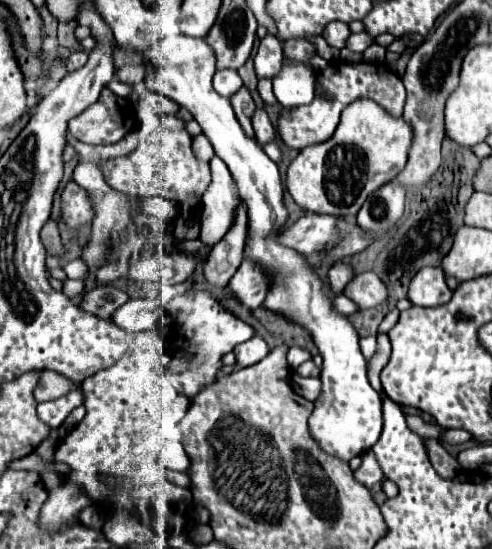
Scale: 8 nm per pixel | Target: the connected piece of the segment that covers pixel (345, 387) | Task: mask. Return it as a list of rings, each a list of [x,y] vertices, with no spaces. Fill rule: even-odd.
[[[178,35],[148,47],[142,51],[142,55],[146,63],[154,67],[148,69],[144,81],[146,87],[186,107],[202,127],[202,133],[212,143],[216,155],[228,165],[238,185],[238,193],[248,205],[250,235],[244,255],[266,267],[274,279],[264,307],[306,327],[324,359],[320,373],[322,395],[318,397],[318,403],[314,403],[314,411],[308,419],[310,435],[318,445],[322,445],[322,451],[348,463],[352,457],[372,449],[378,441],[382,433],[382,399],[368,383],[368,363],[360,353],[358,333],[344,315],[332,309],[334,297],[330,295],[328,285],[314,273],[314,263],[310,263],[298,251],[278,245],[276,241],[280,227],[288,217],[288,211],[282,203],[282,181],[276,163],[268,159],[258,141],[246,137],[230,101],[222,99],[214,91],[212,77],[216,71],[216,57],[204,39]]]

